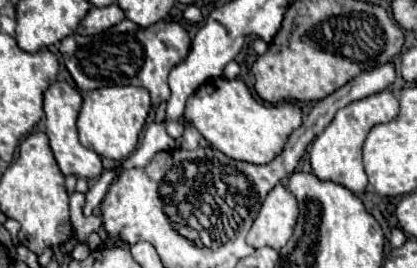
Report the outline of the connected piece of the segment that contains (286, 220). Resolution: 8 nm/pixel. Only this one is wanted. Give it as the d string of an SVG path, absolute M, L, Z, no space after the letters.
M278 184L266 196L248 232L246 242L252 248L270 246L274 250L280 250L294 234L296 218L298 218L298 202L294 200L294 194L286 190L282 184Z

